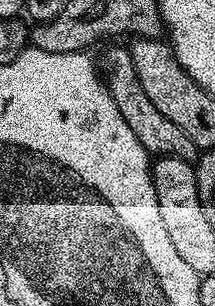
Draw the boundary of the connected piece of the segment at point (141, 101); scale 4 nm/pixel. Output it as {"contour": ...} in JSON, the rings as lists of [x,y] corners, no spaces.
{"contour":[[[127,47],[108,48],[104,52],[104,68],[102,64],[102,76],[108,85],[110,98],[114,98],[114,106],[118,106],[118,114],[126,118],[126,126],[134,130],[134,138],[142,142],[142,146],[150,154],[167,154],[169,156],[181,156],[183,160],[195,161],[198,149],[170,118],[162,118],[154,107],[154,102],[146,98],[146,90],[142,90],[142,82],[138,82],[138,70],[134,70],[132,53]]]}

